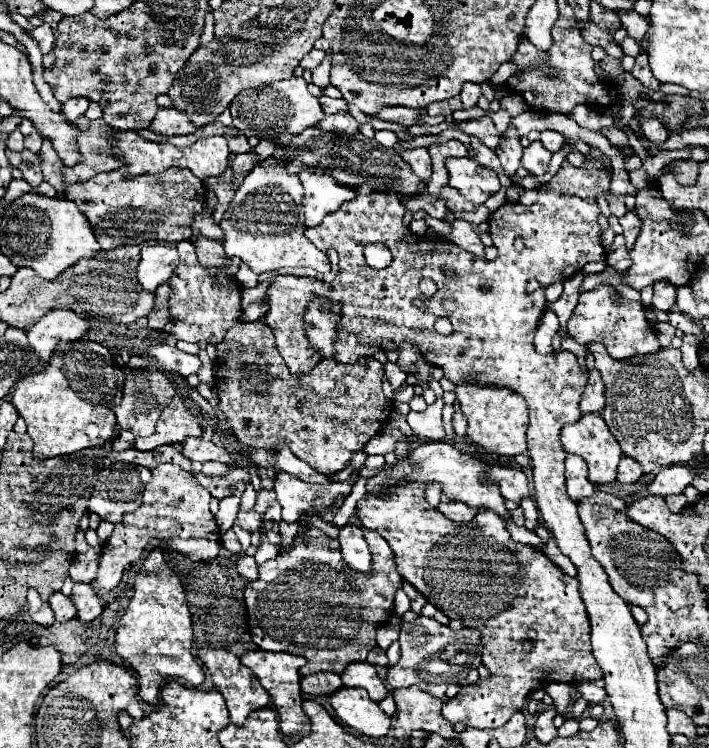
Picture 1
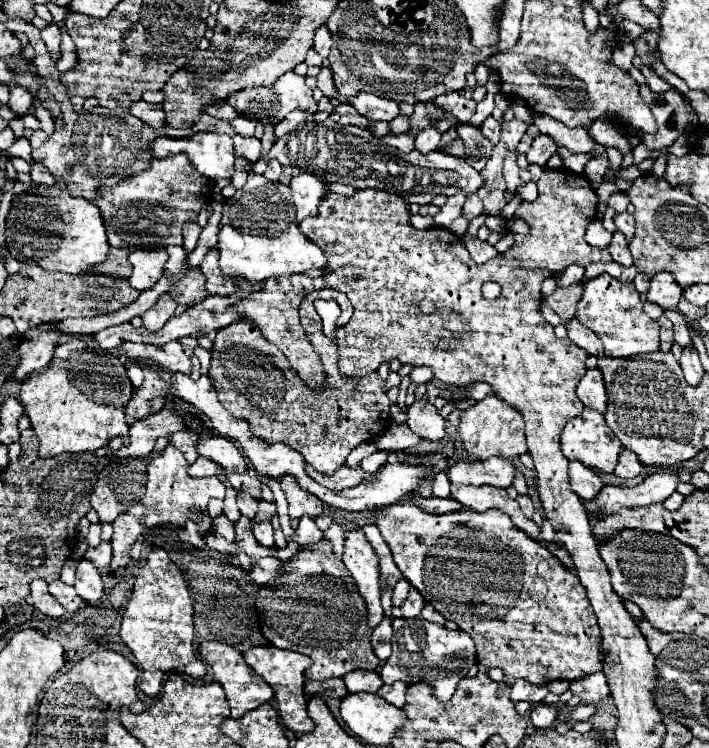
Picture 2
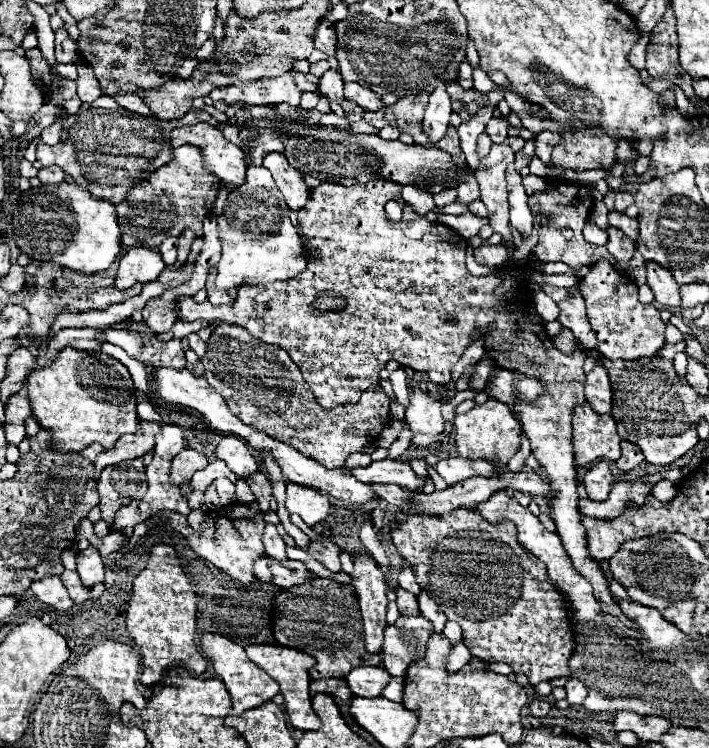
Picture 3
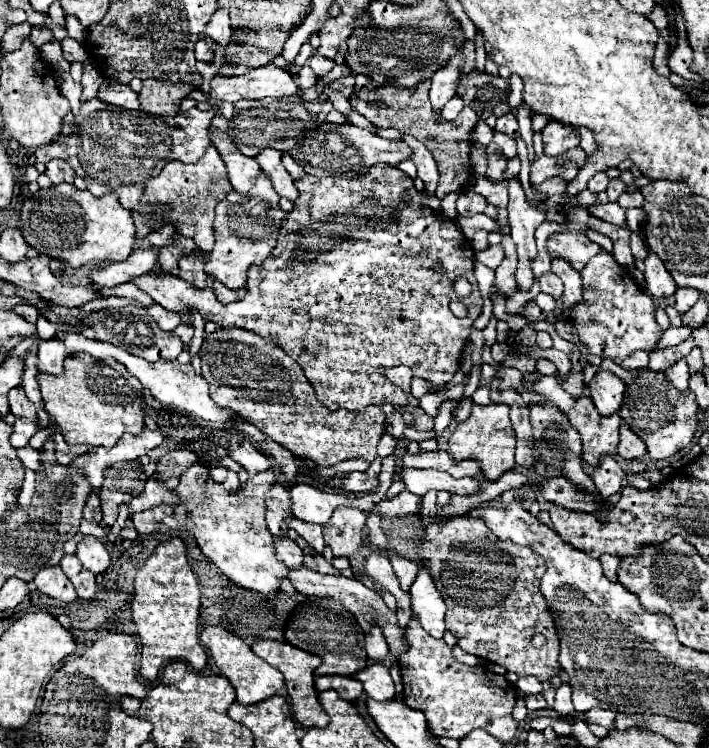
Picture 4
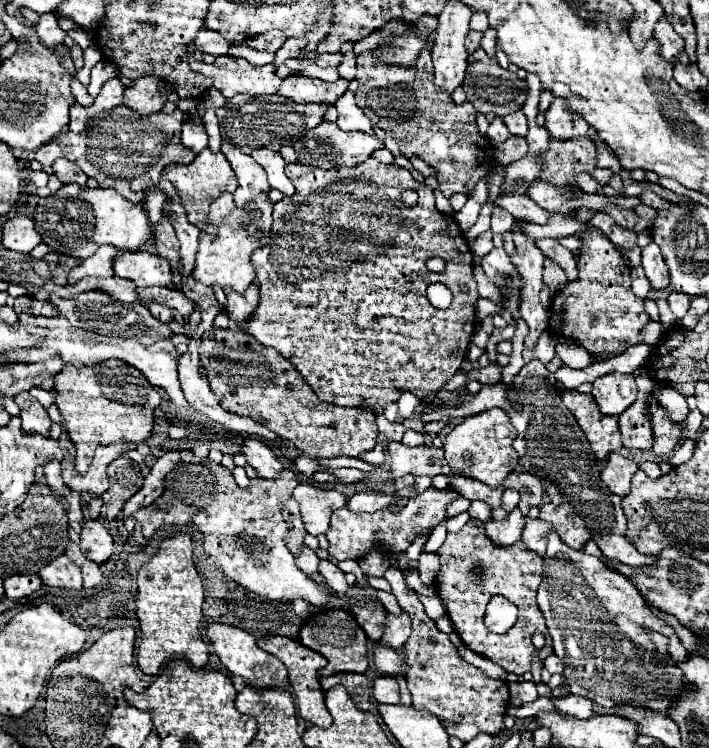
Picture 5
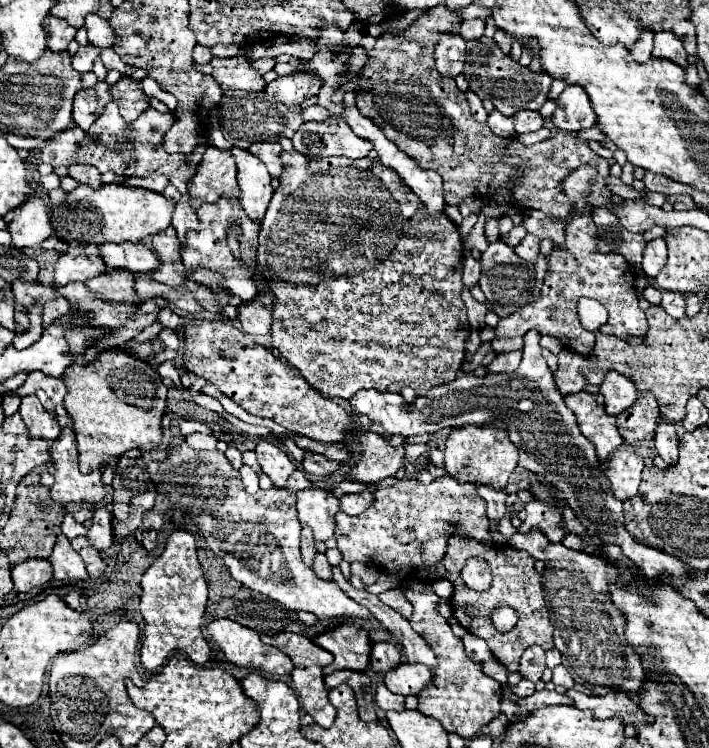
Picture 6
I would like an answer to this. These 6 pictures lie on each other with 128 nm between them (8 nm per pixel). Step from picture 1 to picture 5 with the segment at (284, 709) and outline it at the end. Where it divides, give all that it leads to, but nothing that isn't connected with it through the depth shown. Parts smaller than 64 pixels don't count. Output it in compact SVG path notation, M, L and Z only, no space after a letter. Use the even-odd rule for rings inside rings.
M272 636L272 638L266 638L266 640L256 640L256 644L266 650L268 654L276 656L286 668L288 668L288 680L292 684L292 690L294 690L294 696L296 696L296 710L298 710L298 716L314 726L320 726L320 728L328 728L332 724L332 718L330 718L330 712L326 710L326 704L324 704L324 692L320 688L320 682L318 682L318 670L326 664L324 656L320 656L318 652L312 652L310 648L304 648L298 640L292 640L292 638L284 638L284 636Z

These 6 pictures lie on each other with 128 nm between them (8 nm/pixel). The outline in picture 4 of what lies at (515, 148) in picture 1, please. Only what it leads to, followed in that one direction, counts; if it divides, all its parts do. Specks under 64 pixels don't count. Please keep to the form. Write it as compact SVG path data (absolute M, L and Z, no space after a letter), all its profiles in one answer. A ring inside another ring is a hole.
M518 176L508 178L508 216L512 226L512 238L518 248L518 270L516 270L516 282L522 292L528 292L528 288L534 282L534 272L530 270L530 260L536 254L536 242L534 242L534 230L546 220L546 214L542 210L536 210L528 206Z

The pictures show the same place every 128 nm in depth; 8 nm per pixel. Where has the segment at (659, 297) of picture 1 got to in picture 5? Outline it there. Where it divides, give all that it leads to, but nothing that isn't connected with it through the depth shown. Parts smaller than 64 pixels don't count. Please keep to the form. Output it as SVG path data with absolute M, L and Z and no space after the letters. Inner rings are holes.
M650 242L646 248L642 248L642 268L654 290L666 290L670 286L668 268L664 264L660 248L654 242Z

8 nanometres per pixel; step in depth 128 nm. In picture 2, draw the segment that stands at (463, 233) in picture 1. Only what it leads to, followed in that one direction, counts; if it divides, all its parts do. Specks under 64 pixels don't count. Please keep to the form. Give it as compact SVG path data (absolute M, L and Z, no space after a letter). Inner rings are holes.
M462 238L462 240L464 240L464 246L468 248L468 252L470 252L470 256L472 256L472 260L474 260L476 264L484 264L484 262L488 262L490 258L498 256L496 248L490 246L488 242L482 242L482 240L478 240L478 238Z

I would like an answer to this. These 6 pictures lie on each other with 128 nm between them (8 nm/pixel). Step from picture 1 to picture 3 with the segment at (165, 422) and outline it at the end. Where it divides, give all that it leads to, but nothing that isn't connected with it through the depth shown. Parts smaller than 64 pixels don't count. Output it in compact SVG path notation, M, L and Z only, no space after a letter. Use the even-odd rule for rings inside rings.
M141 420L139 428L134 434L122 436L112 450L104 450L98 454L94 466L96 466L96 476L102 472L104 466L112 466L124 460L132 460L132 458L142 458L146 452L150 452L154 448L154 436L160 430L158 422L149 422Z

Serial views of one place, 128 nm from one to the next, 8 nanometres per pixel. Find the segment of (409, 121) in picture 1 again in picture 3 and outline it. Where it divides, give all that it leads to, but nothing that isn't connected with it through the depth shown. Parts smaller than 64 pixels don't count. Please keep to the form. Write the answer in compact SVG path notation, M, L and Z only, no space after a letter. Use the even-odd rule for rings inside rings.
M356 82L344 84L344 96L346 96L346 100L362 106L368 112L376 112L380 108L386 108L386 104L382 102L382 98L376 92L372 92L370 88L364 88L364 86L356 84Z

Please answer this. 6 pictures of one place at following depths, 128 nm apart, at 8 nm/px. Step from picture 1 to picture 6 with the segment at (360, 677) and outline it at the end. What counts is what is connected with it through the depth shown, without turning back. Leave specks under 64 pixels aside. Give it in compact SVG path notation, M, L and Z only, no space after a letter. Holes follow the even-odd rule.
M382 682L378 684L374 698L376 698L376 704L378 704L382 710L396 710L396 712L402 712L402 710L404 710L404 696L392 694Z

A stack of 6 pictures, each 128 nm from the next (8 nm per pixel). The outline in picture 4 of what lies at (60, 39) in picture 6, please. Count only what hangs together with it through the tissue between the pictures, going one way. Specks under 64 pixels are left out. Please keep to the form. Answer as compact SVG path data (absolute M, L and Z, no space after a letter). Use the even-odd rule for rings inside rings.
M32 28L30 38L32 38L30 42L32 42L36 48L40 48L42 44L46 44L46 42L52 42L52 40L54 40L54 36L52 36L50 28Z

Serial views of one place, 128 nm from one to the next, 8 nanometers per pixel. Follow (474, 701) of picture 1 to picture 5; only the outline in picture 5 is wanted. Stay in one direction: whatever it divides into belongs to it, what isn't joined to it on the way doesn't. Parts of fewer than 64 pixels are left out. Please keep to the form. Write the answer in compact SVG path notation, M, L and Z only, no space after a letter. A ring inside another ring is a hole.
M470 518L460 532L448 534L442 548L438 550L440 570L436 574L436 592L448 610L454 630L460 640L476 654L486 656L488 660L500 664L506 672L522 676L532 668L532 656L538 652L538 658L544 662L554 650L552 640L546 630L544 616L536 604L536 590L542 580L542 558L528 550L522 540L512 546L496 546L484 532L480 520ZM492 596L504 596L518 608L518 620L506 634L494 634L484 626L484 610ZM542 632L546 636L546 646L536 650L532 644L532 634Z

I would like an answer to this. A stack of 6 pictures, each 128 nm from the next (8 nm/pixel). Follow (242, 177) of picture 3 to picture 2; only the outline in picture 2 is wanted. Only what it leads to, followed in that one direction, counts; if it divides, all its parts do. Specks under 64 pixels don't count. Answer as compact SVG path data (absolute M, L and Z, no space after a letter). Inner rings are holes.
M198 132L192 138L172 140L156 138L150 144L154 158L168 158L172 154L186 154L192 166L206 178L232 178L234 176L234 152L232 138L226 134Z

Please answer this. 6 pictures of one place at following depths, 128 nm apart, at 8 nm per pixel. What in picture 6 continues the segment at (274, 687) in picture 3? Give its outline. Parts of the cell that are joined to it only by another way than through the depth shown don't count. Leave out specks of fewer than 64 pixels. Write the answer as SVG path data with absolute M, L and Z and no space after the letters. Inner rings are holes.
M220 618L220 620L214 620L206 626L206 632L208 636L220 646L220 650L224 652L226 660L240 666L240 668L248 668L248 670L258 670L258 672L266 672L266 674L276 674L276 676L284 676L284 674L290 674L294 664L292 660L288 660L288 656L284 656L278 648L272 648L268 644L262 644L260 642L260 636L246 628L246 626L240 626L238 622L234 620L228 620L228 618Z

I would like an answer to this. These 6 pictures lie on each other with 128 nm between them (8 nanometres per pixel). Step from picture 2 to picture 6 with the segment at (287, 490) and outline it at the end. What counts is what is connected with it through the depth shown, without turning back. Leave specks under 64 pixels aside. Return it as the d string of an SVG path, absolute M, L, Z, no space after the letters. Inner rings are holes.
M304 488L296 492L296 510L302 526L312 528L316 542L326 542L334 534L334 514L340 510L340 500L322 488Z

